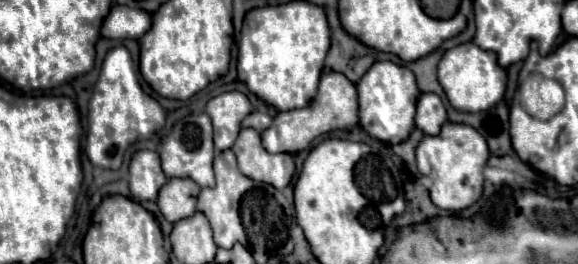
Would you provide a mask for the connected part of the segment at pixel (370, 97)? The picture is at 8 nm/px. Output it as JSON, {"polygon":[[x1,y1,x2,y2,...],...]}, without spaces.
{"polygon":[[392,61,374,63,366,75,358,81,358,101,360,101,360,125,362,129,384,143,396,145,408,139,414,129,414,115,416,115,416,101,420,89,416,85,414,73,402,65]]}

